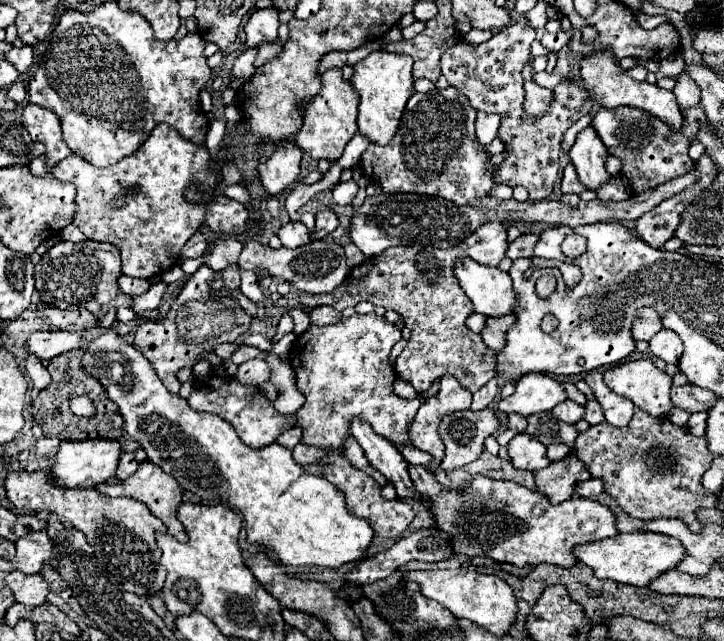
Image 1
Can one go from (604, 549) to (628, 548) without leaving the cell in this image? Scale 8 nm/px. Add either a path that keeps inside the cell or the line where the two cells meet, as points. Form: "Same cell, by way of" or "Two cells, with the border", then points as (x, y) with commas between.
Same cell, by way of (616, 549)

